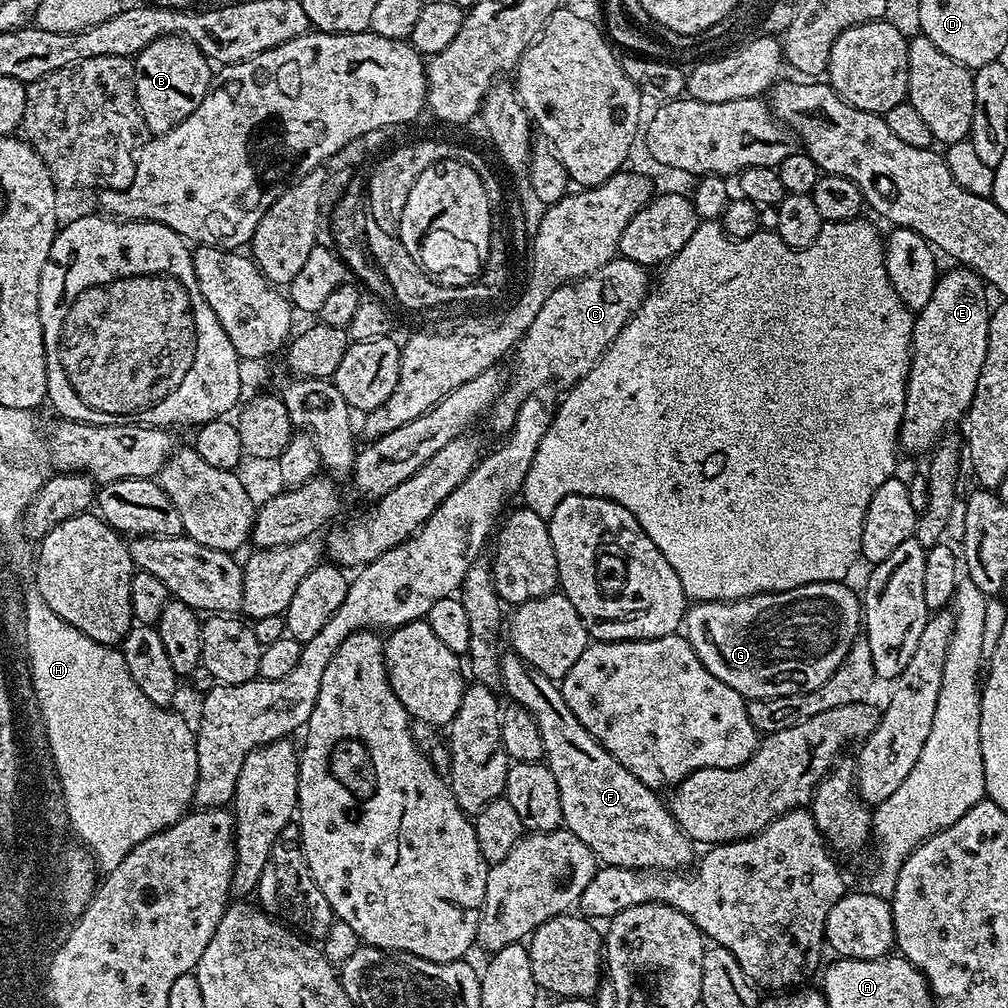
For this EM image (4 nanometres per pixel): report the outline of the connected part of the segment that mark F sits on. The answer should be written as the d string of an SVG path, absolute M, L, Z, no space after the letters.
M508 650L500 658L500 684L508 691L508 700L520 704L531 712L542 738L544 760L558 782L558 798L562 806L562 824L574 833L596 856L601 865L638 868L641 870L684 870L693 863L693 841L680 829L665 801L659 800L657 793L641 780L634 778L626 766L619 764L578 722L574 710L566 706L566 698L560 692L560 684L546 674L534 670L515 652Z

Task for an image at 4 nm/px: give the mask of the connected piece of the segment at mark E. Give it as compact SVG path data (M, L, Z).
M952 266L937 279L930 302L915 313L906 406L900 423L899 447L903 451L931 453L947 433L944 431L965 419L978 386L978 374L982 374L982 362L986 362L990 303L984 291L986 285L978 273Z

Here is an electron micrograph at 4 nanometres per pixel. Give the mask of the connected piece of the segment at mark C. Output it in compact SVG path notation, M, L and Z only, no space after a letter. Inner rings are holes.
M617 258L606 262L598 270L594 270L588 276L580 280L573 280L566 284L559 284L542 302L542 310L538 310L538 318L530 322L530 330L520 339L520 343L514 349L516 361L512 364L512 380L507 381L506 387L497 398L491 409L492 424L501 434L507 434L512 430L512 424L516 420L516 412L522 406L528 396L537 395L547 384L564 384L563 386L575 386L604 356L606 349L618 338L620 331L628 325L628 320L640 308L640 304L648 296L650 279L649 269L638 262L630 262L623 258Z

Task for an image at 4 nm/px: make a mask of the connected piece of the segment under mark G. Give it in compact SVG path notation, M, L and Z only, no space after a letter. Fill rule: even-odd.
M827 580L826 582L814 582L806 586L798 586L794 590L786 590L785 592L763 592L757 596L747 596L741 600L701 600L693 603L685 615L683 627L686 629L686 638L698 654L702 666L706 666L706 670L710 670L710 674L714 674L714 678L718 678L722 682L726 682L726 686L738 690L738 694L743 696L745 701L769 700L775 696L806 694L810 690L818 690L818 686L822 686L822 682L826 682L826 678L830 678L830 674L834 674L834 670L838 670L838 666L842 666L850 646L854 646L856 637L861 635L862 600L857 593L855 596L846 585L847 583L838 580Z

